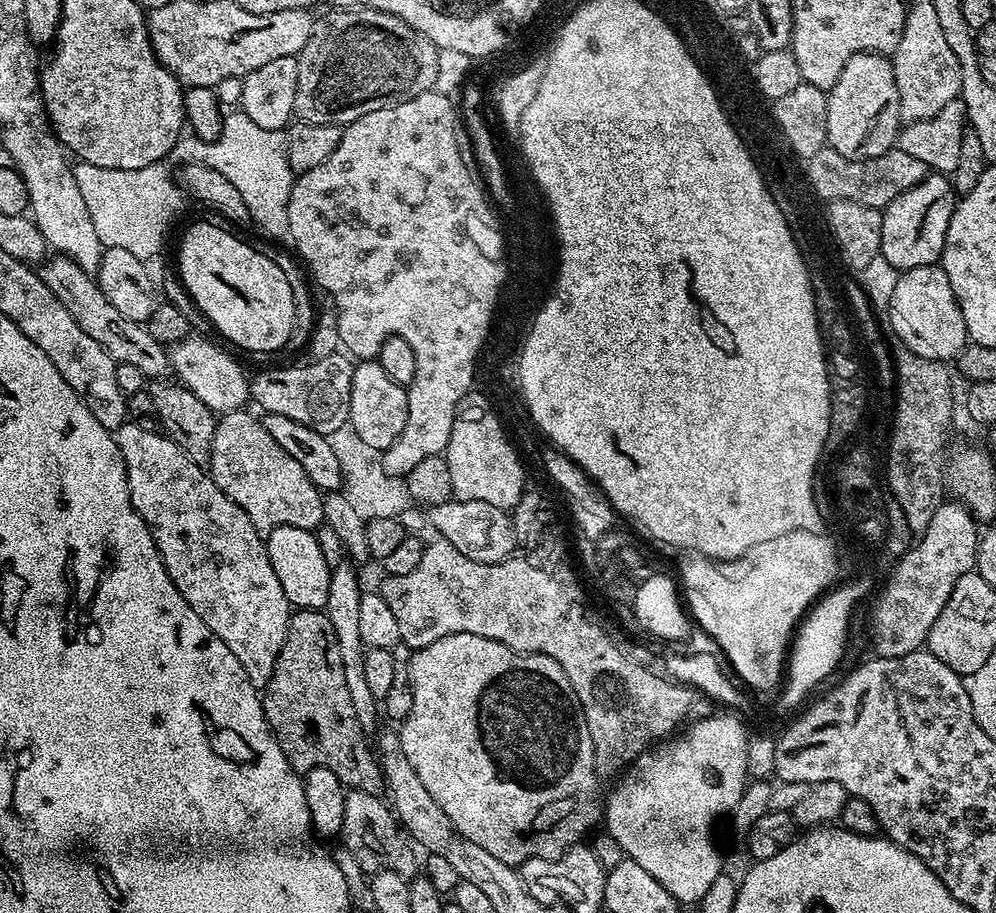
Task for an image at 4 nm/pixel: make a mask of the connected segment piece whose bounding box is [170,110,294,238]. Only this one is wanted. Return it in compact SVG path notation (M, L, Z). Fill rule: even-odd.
M243 110L229 112L223 117L221 132L216 140L204 141L193 134L185 135L176 141L170 153L171 159L176 159L180 166L191 162L216 168L218 174L229 179L234 190L242 194L242 202L246 202L251 223L256 223L268 236L287 237L288 203L294 179L288 161L287 135L283 131L265 130L250 122Z

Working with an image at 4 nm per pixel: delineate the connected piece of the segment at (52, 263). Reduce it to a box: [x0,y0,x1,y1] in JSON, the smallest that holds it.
[38,254,170,378]

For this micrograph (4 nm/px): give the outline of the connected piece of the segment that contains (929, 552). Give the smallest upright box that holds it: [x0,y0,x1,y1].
[872,503,978,656]

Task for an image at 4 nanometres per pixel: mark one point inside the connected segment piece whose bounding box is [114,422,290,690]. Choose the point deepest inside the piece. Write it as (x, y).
(221, 565)

